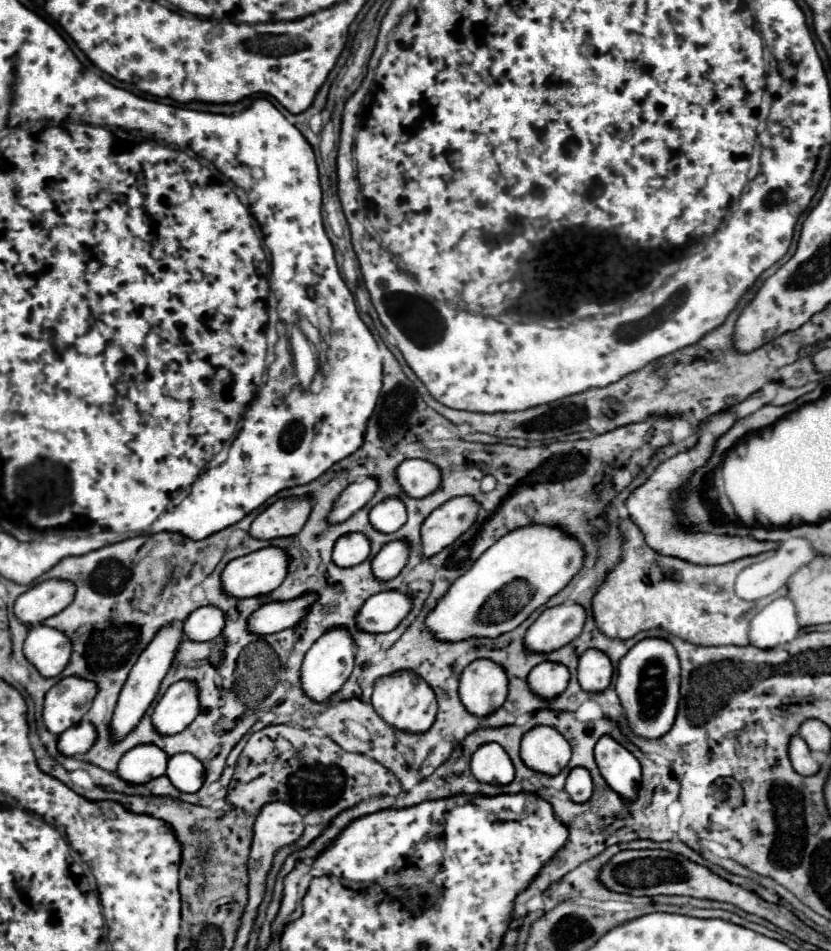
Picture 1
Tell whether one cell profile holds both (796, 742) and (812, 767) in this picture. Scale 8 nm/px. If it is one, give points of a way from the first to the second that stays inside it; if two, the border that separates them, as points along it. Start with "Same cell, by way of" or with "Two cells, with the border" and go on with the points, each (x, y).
Same cell, by way of (797, 757)

